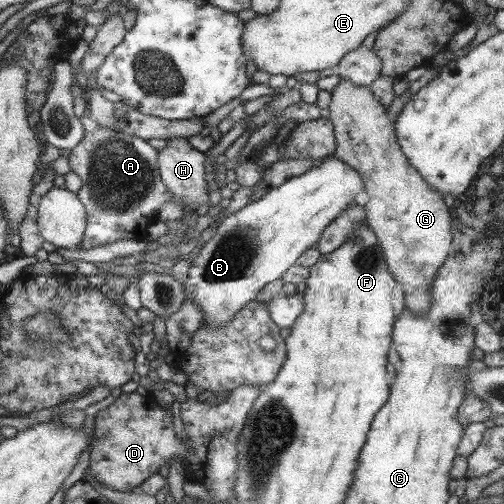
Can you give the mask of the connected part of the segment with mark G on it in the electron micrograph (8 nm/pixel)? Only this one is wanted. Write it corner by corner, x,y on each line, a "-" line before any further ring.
341,79
336,88
331,91
332,100
330,106
330,120
334,125
334,134
337,142
337,149
332,154
346,164
349,164
355,171
363,175
368,193
368,203
366,204
366,220
370,231
374,232
378,243
382,247
388,272
392,278
401,282
405,289
405,307
425,315
430,308
431,297
429,296
429,284
436,279
438,270
444,266
448,259
449,252
452,251
454,229
452,222
454,212
449,210
443,202
440,192
434,192
434,188
428,184
422,175
410,164
404,156
400,145
397,143
397,136
388,119
386,109
374,97
370,87
356,86
349,80

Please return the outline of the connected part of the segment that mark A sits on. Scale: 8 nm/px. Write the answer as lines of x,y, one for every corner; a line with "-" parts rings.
98,125
95,132
89,133
85,130
82,140
72,148
68,157
70,170
76,172
83,182
82,189
77,193
77,198
84,204
87,214
82,248
89,250
94,246
106,245
119,240
145,239
148,236
147,228
157,220
160,206
164,202
176,203
161,179
158,164
159,150
139,136
127,135

